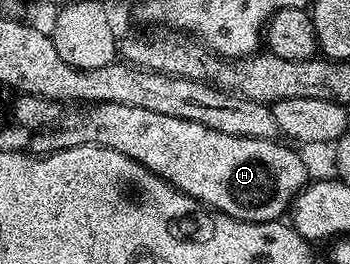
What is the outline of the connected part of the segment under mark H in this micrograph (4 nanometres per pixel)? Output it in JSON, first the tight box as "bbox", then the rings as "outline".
{"bbox":[30,102,309,222],"outline":[[[101,102],[88,110],[91,111],[84,116],[83,123],[72,130],[36,133],[30,149],[42,156],[84,144],[113,148],[185,196],[238,222],[282,219],[290,211],[291,201],[309,181],[302,156],[282,146],[287,144],[279,140],[225,136],[225,132],[205,128],[205,124],[161,116],[161,112],[149,112],[146,108],[129,108],[129,104]]]}

